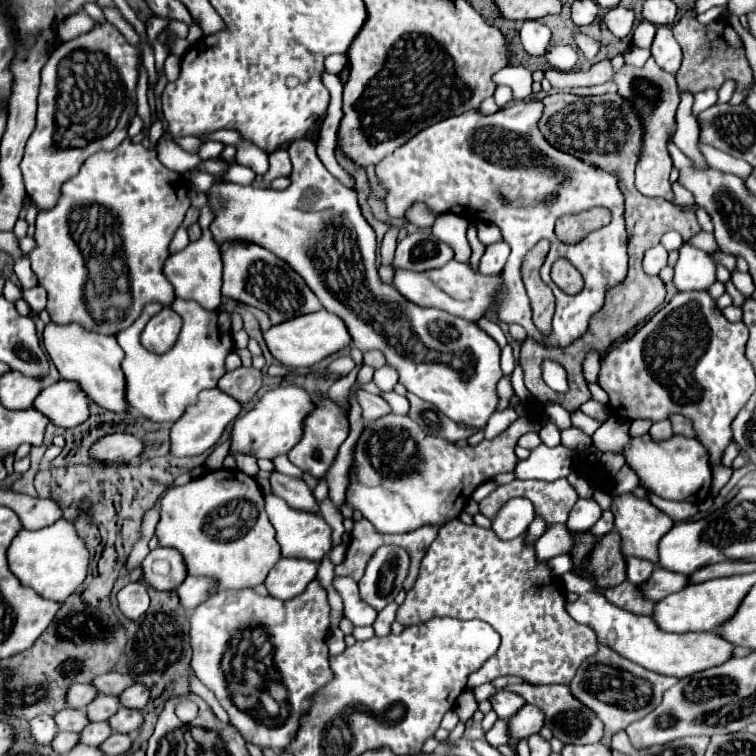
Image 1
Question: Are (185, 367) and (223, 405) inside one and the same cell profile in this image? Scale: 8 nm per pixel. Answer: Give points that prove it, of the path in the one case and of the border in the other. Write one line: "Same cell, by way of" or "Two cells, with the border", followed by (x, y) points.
Two cells, with the border (171, 424), (184, 414), (188, 405), (197, 403), (197, 398), (199, 398), (201, 392), (217, 388)

